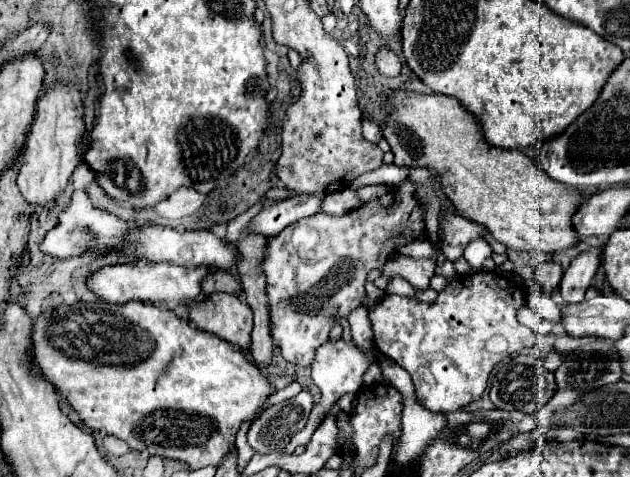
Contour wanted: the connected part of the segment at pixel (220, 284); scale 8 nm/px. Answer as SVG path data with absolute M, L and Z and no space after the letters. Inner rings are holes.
M216 272L216 274L212 274L204 280L202 290L204 290L204 294L212 294L216 290L216 292L226 292L226 294L232 294L232 296L240 296L242 294L242 284L230 272Z

